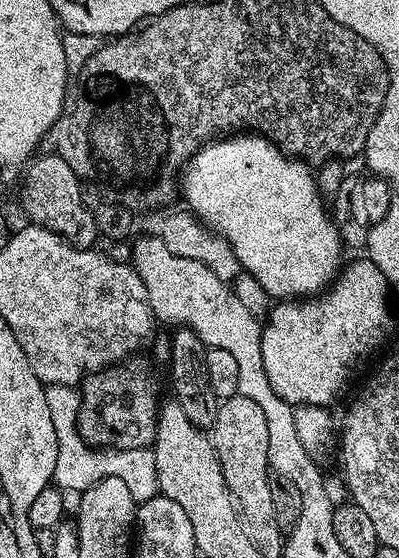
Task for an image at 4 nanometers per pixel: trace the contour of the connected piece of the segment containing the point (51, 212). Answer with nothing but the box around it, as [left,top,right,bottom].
[21,154,99,247]

